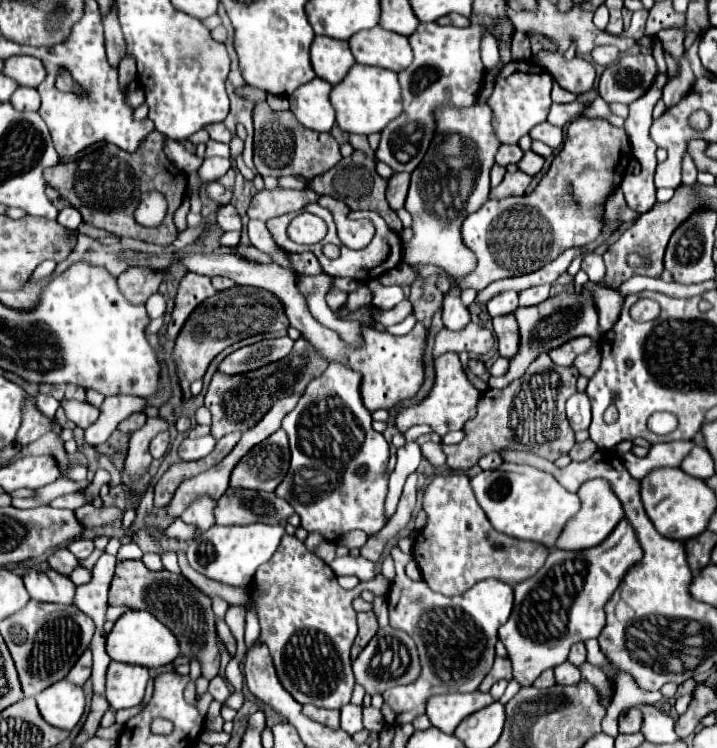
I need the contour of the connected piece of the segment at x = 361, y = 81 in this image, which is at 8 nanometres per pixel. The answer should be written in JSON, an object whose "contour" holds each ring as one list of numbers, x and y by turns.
{"contour":[[355,64,343,84,333,86,331,90,333,108,337,108,337,124,345,132,353,134,375,134,381,132,389,122,393,122,403,112,401,84,395,72,379,66]]}

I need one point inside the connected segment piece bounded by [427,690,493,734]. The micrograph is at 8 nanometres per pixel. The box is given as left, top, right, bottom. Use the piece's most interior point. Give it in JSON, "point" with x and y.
{"point":[446,711]}

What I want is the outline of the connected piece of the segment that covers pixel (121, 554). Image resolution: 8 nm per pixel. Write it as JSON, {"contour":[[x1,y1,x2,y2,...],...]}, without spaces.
{"contour":[[135,542,123,544,117,552,117,560,129,560,129,558,141,558,141,548]]}

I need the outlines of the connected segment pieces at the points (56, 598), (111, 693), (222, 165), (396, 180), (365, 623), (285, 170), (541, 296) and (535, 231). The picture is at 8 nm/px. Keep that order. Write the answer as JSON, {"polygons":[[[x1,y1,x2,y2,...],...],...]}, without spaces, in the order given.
{"polygons":[[[47,570,47,572,27,572,23,576,25,580,25,588,29,592,29,596,37,602,53,602,53,604,65,604,71,606,75,600,75,584,55,572,55,570]],[[111,662,107,670,107,692,105,692,111,708,121,710,141,704,147,680,149,670,145,666]],[[207,158,203,162,203,166,199,168,199,184,207,184,213,180,219,180,221,176,227,174,227,170,231,168,231,160,229,158]],[[393,174,389,178,389,188,387,188,387,202,393,210,401,210,405,206,407,198,407,188,409,188,409,174]],[[363,612,363,614,357,614,357,622,359,622,359,634,353,642,353,648,351,648,351,658,355,660,355,656,367,646,367,642,377,634,379,626,377,626,377,618,373,612]],[[259,102,253,110,255,122,255,168,261,176,303,176,307,180,331,170,339,160,339,144,329,132,305,128,289,110,275,112,267,102]],[[549,284,533,286,519,292,519,306,535,306,535,304,545,302,547,298,549,298]],[[575,118,569,124,567,140,563,142,561,152,555,156,549,172,543,176,543,180,531,194,525,194,521,198,503,198,503,200,487,198,487,202,475,214,469,214,465,218,461,226,461,238,463,244,475,254,477,266,471,274,459,280,461,288,475,288,479,292,495,280,539,270,571,246,583,246,593,242,603,230,605,202,611,196,611,192,621,184,629,158,631,158,631,144,623,128,615,128,607,120]]]}

